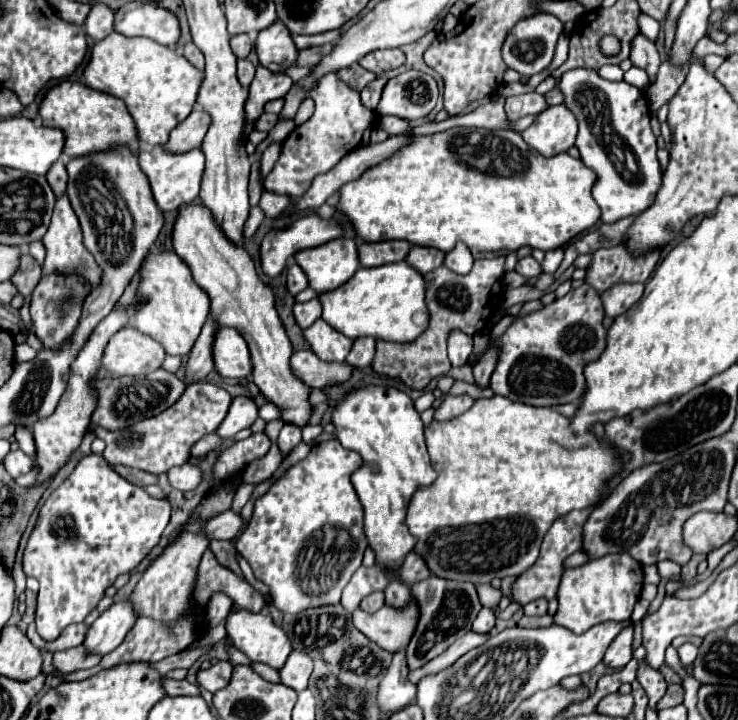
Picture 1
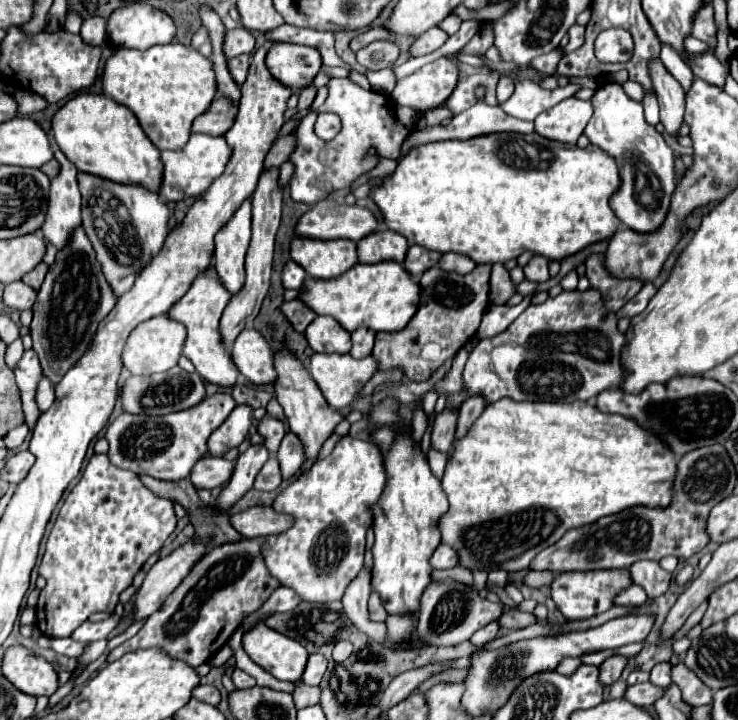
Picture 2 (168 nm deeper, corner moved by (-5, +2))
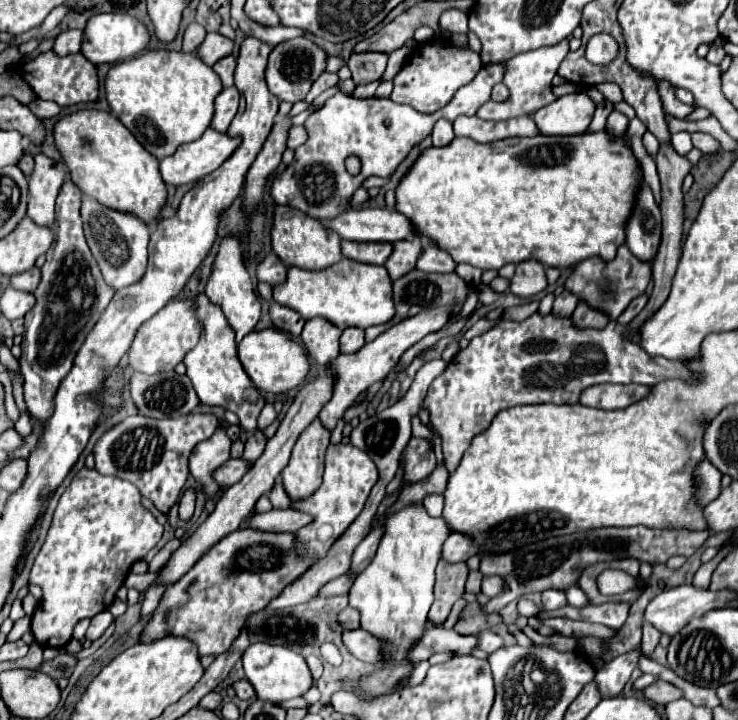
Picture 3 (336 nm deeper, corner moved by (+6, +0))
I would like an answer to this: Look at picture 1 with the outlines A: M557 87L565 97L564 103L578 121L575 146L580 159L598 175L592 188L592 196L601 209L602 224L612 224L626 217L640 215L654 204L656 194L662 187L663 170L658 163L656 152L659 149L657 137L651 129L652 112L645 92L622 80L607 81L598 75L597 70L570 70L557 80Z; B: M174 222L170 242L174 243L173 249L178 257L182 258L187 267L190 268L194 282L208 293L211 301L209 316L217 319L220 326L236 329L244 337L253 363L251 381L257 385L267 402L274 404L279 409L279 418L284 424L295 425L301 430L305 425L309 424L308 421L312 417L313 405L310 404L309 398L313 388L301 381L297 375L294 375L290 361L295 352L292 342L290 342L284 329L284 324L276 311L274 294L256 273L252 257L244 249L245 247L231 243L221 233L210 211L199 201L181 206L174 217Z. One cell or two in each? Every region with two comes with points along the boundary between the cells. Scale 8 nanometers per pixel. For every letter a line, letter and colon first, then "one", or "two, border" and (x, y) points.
A: one
B: one

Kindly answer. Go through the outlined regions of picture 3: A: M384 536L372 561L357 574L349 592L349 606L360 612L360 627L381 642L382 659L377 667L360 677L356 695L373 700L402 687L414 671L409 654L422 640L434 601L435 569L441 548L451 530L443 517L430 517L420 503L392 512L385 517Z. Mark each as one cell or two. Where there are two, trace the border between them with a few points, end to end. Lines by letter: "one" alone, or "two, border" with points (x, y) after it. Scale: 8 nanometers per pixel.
A: one

